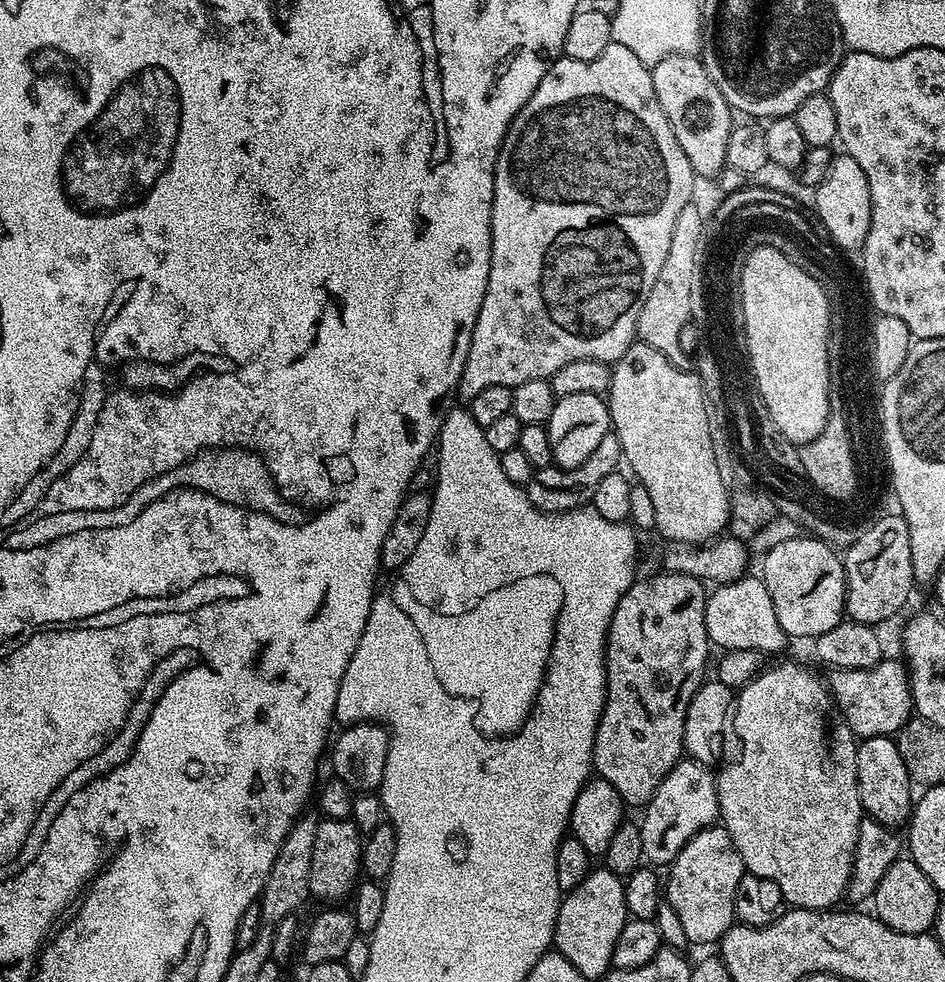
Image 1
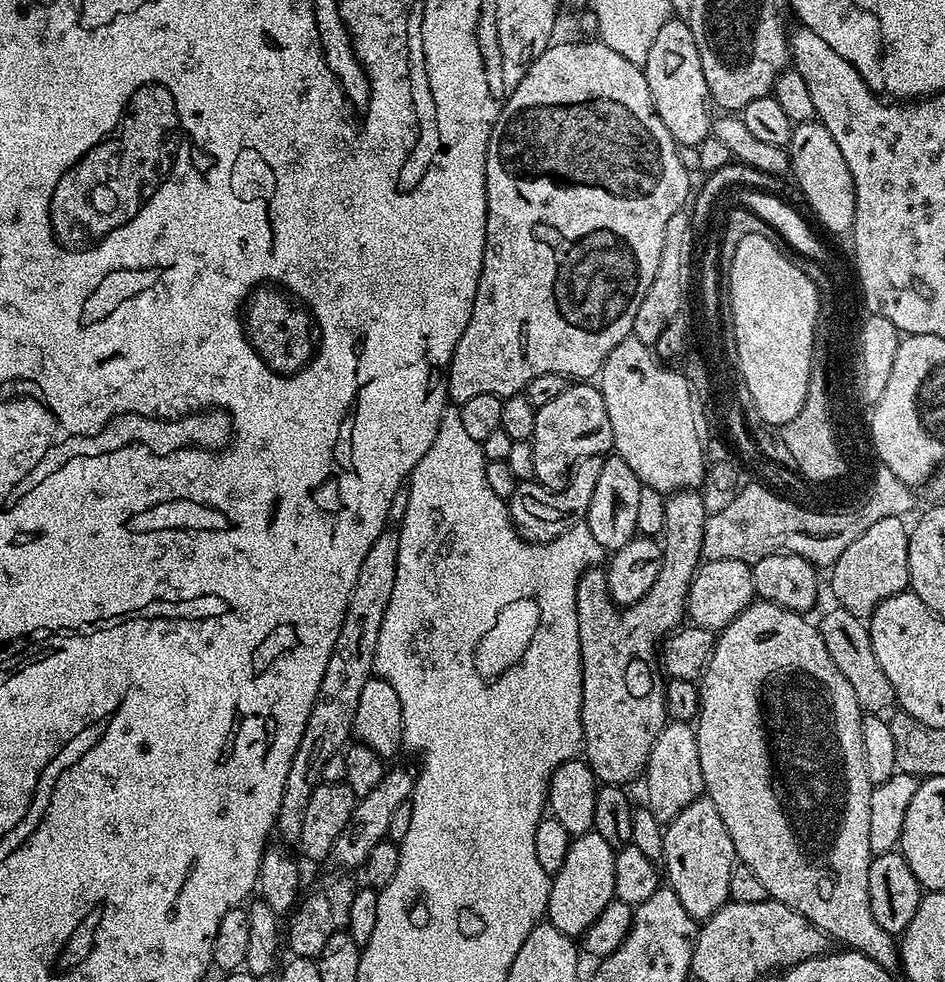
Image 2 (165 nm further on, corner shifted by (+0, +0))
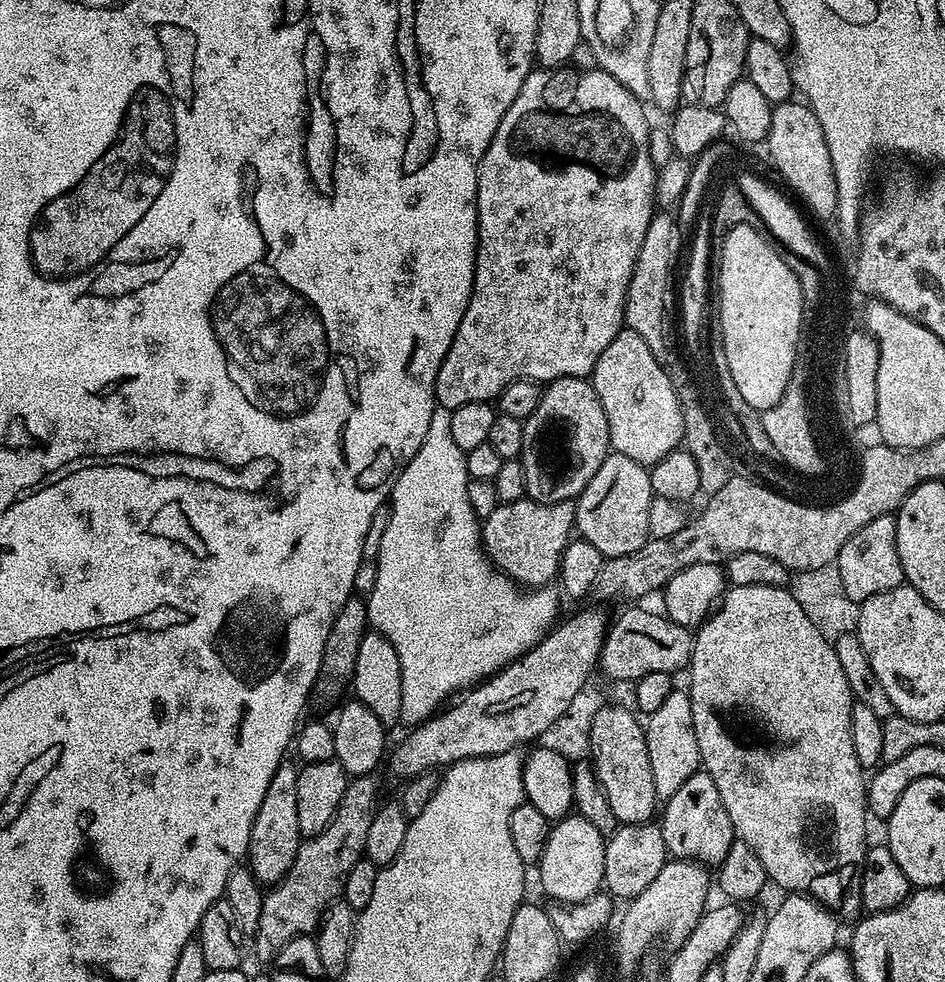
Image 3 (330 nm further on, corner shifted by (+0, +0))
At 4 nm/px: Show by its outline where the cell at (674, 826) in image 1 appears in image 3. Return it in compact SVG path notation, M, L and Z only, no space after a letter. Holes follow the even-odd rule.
M673 690L661 708L650 713L644 737L650 754L650 770L654 774L654 790L661 801L669 800L690 774L702 768L698 738L694 734L694 710L687 691Z

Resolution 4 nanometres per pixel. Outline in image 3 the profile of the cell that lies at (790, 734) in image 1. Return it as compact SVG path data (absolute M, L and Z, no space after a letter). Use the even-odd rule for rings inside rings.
M732 586L725 591L708 619L695 629L692 641L692 663L687 669L688 685L686 691L694 710L694 734L698 738L698 750L703 771L714 778L722 806L730 814L736 839L746 842L766 870L769 881L788 894L810 896L818 903L841 917L852 916L861 911L860 903L860 865L864 862L864 853L870 847L868 840L868 793L866 791L866 772L860 767L858 754L854 754L854 738L850 738L850 714L852 713L852 691L842 674L838 663L838 654L833 641L823 636L818 628L806 618L802 607L792 597L787 587L774 586Z

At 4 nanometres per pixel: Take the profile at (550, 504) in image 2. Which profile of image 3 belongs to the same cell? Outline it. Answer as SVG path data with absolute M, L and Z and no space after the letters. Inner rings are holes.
M527 498L499 504L494 514L483 517L482 543L484 554L512 580L525 589L542 588L557 579L560 556L574 532L576 506L573 501L539 504Z

